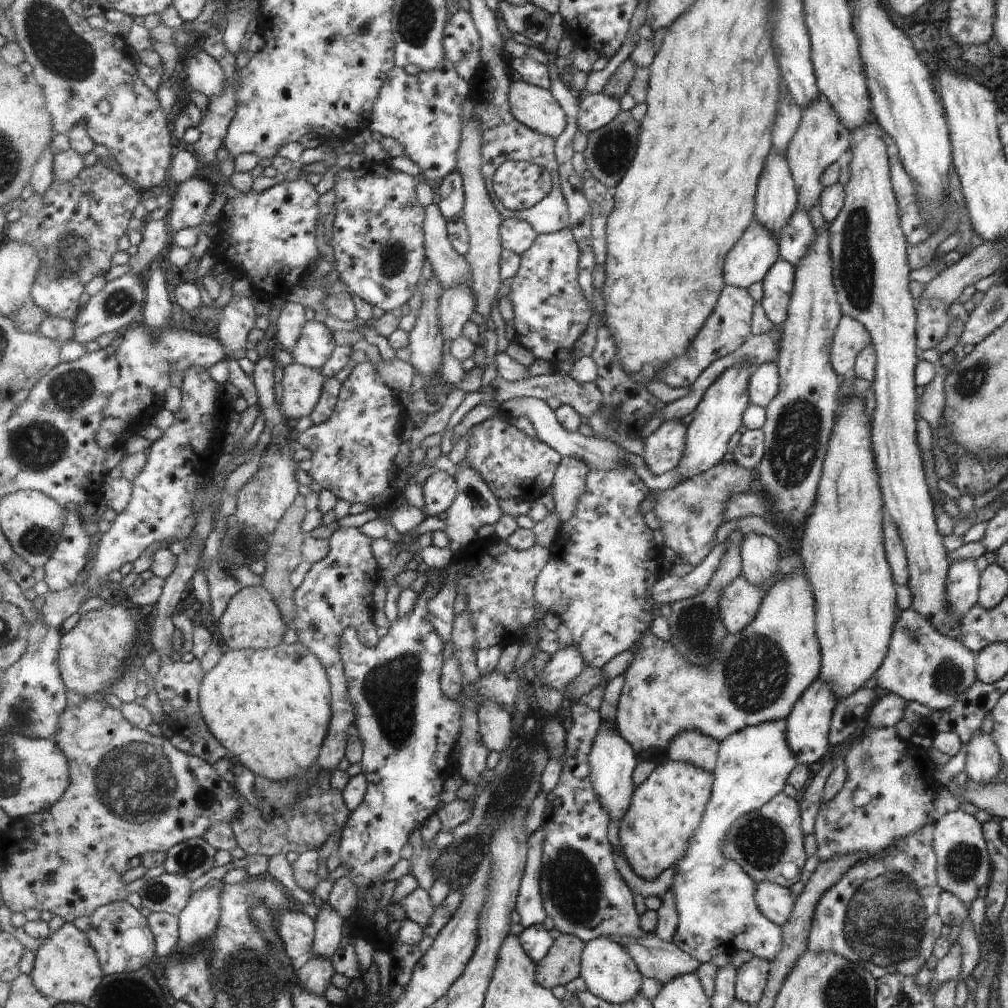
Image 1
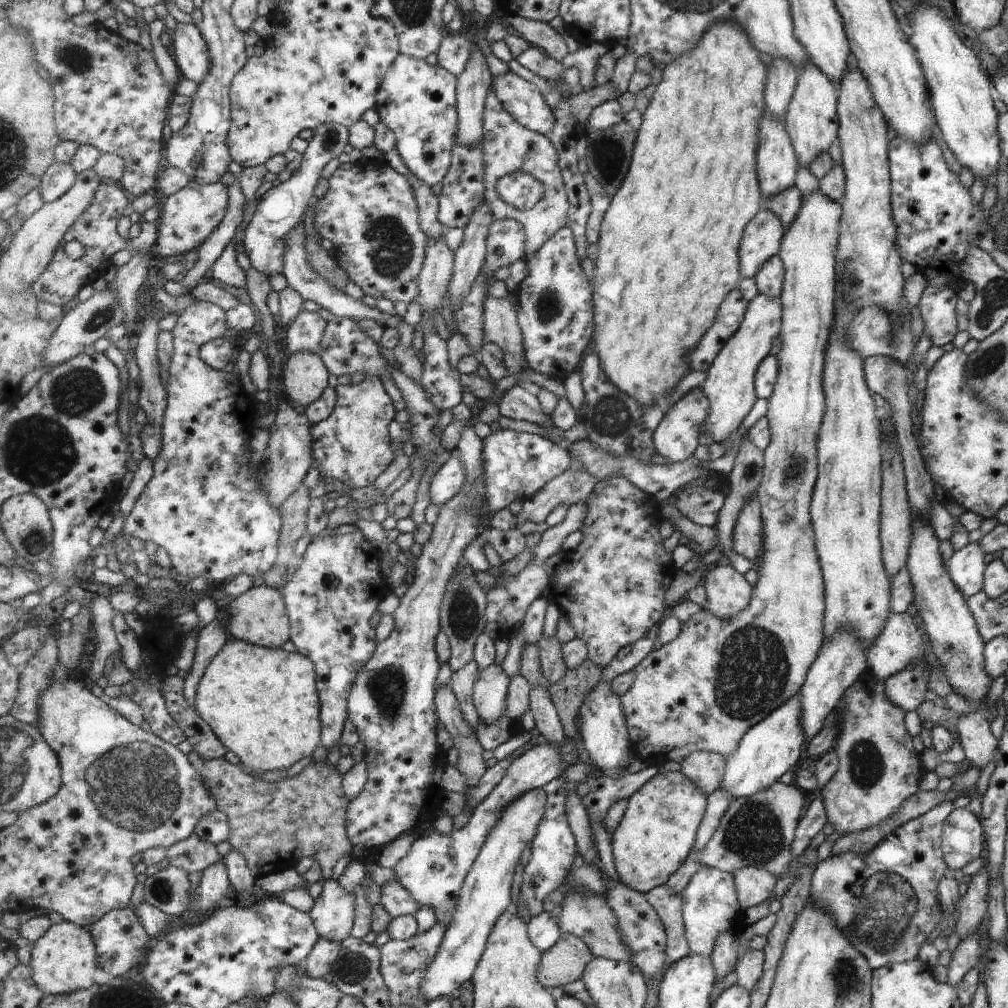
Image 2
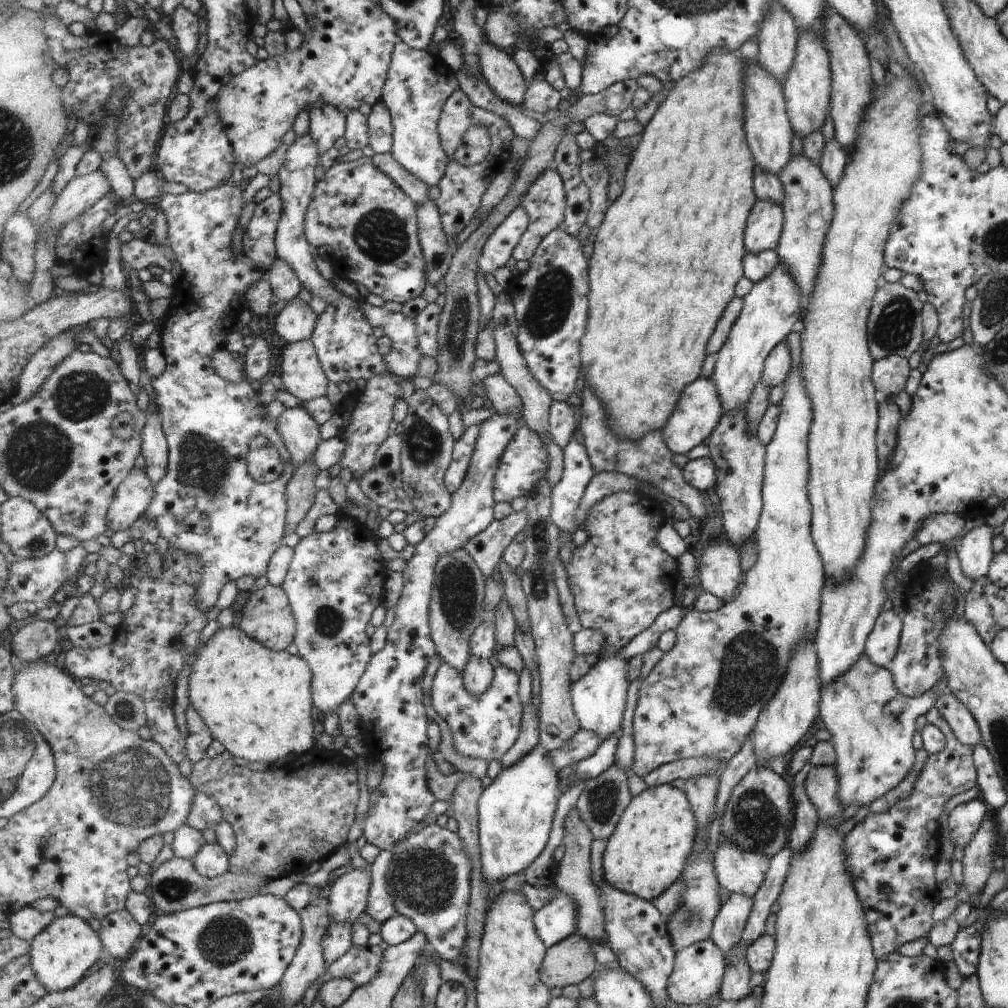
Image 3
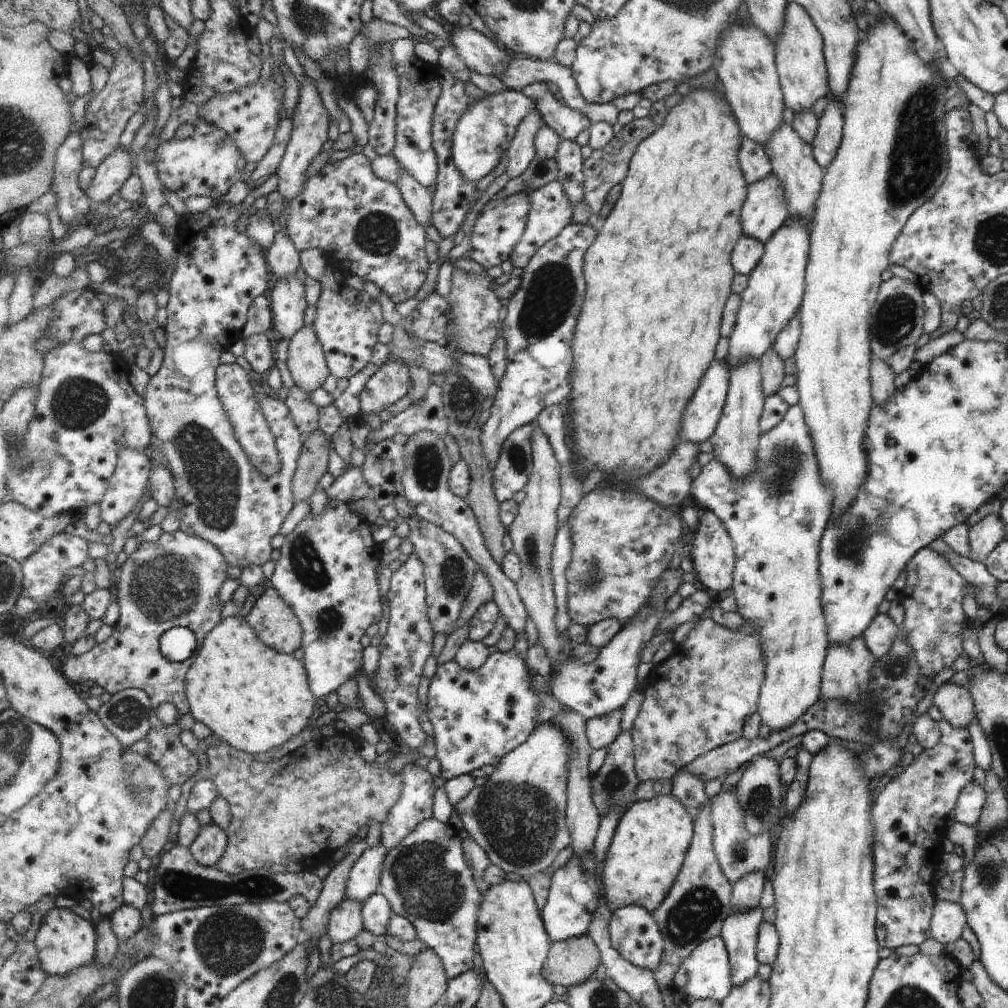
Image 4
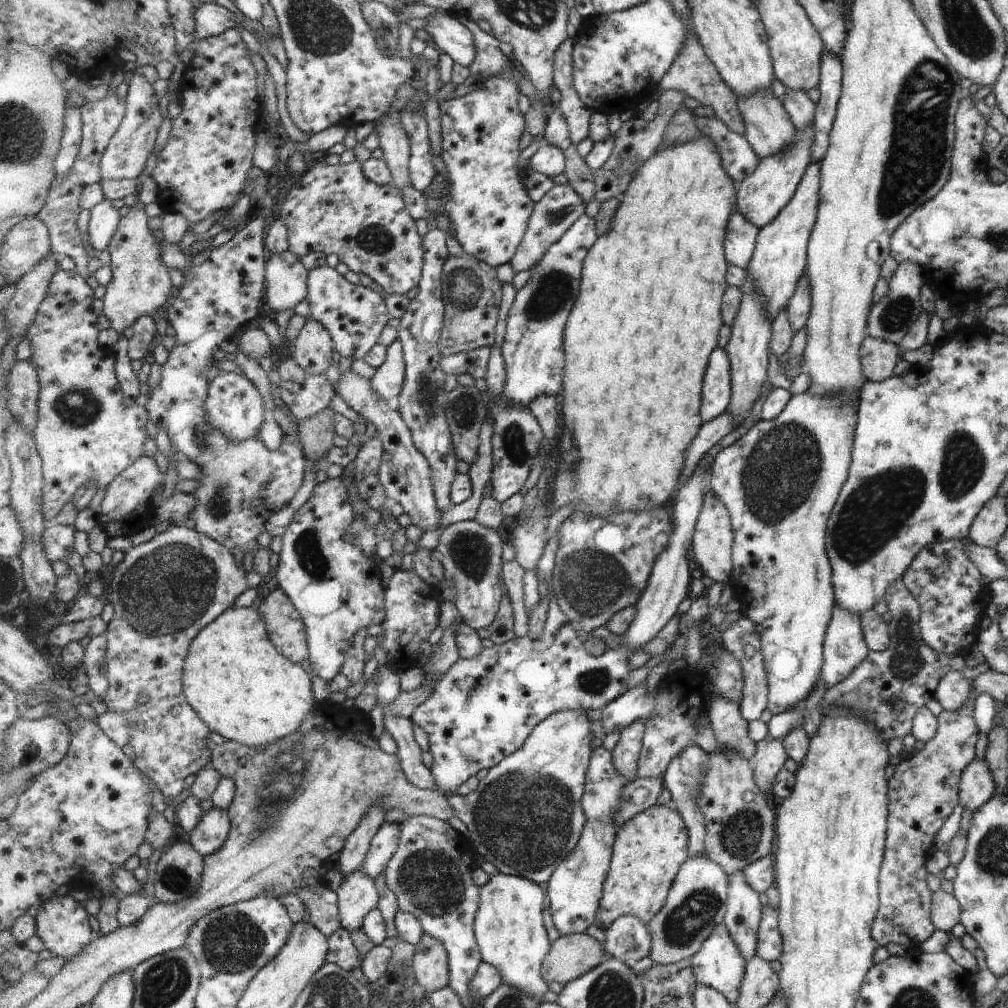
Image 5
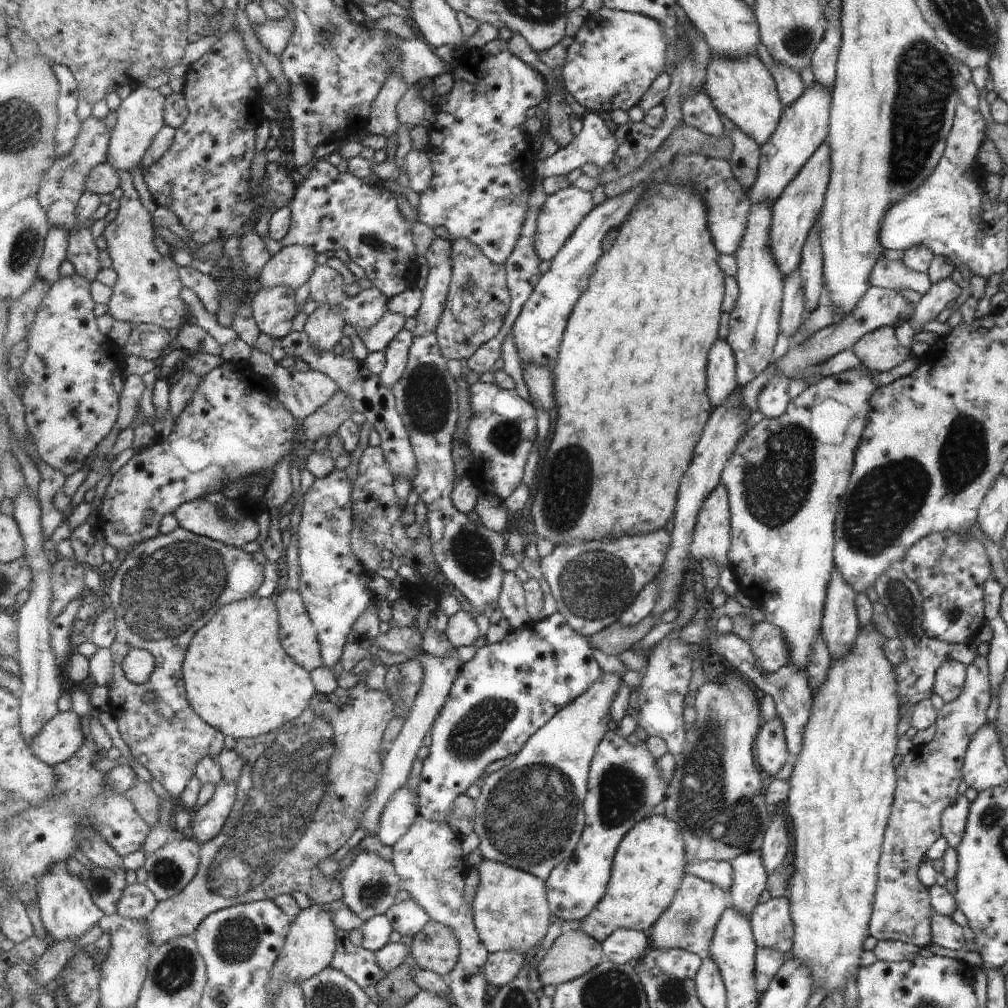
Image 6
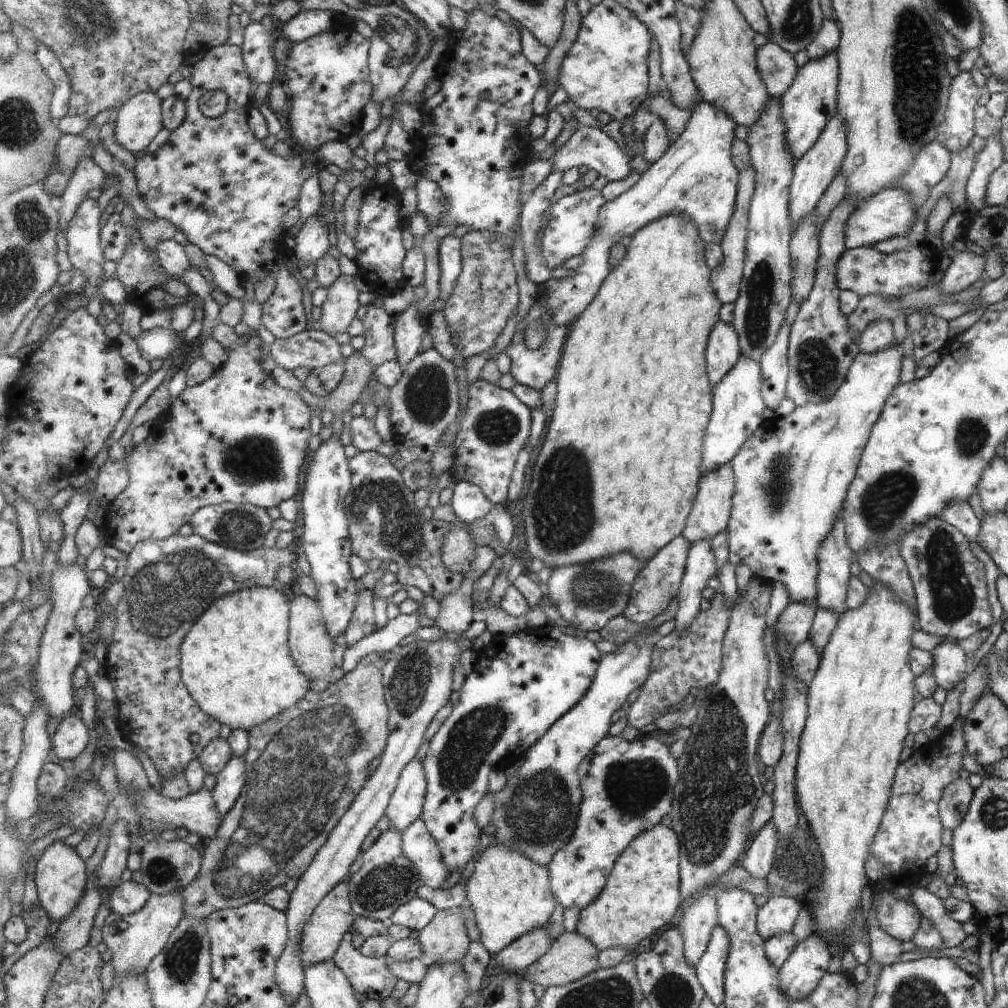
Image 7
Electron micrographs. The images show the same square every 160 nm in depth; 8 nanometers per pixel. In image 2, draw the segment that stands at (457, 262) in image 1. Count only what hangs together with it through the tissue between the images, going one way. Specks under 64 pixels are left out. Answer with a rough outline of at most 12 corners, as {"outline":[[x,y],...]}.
{"outline":[[406,176],[420,203],[420,222],[435,242],[445,239],[440,201],[416,177]]}

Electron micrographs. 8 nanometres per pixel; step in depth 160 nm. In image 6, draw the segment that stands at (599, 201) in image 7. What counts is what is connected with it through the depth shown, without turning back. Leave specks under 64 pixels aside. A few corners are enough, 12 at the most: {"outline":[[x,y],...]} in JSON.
{"outline":[[591,192],[548,195],[533,250],[553,261],[596,207]]}

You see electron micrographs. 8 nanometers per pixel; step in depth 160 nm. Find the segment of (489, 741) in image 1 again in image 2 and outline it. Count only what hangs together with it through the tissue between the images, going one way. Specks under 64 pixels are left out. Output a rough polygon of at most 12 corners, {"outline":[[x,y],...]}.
{"outline":[[502,664],[481,669],[473,697],[485,724],[506,713],[509,676]]}

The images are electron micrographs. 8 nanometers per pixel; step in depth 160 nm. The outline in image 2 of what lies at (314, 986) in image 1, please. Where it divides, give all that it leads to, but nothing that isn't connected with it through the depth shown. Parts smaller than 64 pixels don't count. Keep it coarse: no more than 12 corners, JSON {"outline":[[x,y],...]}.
{"outline":[[320,938],[300,966],[313,979],[331,974],[340,942]]}

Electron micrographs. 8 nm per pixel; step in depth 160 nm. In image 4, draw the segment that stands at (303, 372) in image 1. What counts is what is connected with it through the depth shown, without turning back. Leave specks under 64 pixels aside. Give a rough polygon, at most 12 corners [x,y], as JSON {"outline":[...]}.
{"outline":[[313,325],[290,338],[295,384],[311,392],[332,374]]}

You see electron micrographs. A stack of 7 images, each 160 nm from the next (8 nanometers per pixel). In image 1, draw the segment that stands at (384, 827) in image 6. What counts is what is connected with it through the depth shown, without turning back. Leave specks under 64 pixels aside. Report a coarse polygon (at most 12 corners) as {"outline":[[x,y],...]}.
{"outline":[[319,912],[311,955],[332,959],[345,937],[343,916]]}

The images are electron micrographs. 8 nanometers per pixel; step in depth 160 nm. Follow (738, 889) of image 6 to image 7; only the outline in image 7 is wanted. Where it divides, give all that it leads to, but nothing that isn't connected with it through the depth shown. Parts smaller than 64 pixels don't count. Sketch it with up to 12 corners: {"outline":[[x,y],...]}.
{"outline":[[769,821],[745,852],[741,865],[767,879],[775,862],[777,825]]}

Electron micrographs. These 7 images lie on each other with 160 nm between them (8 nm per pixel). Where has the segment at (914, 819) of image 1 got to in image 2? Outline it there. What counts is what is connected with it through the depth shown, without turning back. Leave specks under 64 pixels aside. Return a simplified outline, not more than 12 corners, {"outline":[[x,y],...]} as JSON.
{"outline":[[867,670],[843,694],[833,832],[891,818],[925,771]]}

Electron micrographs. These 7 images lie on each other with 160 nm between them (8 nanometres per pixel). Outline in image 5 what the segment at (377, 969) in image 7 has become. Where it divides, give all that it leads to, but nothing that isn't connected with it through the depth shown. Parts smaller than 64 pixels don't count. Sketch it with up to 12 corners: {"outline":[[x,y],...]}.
{"outline":[[339,929],[329,938],[327,962],[346,971],[362,970],[364,956],[351,934]]}

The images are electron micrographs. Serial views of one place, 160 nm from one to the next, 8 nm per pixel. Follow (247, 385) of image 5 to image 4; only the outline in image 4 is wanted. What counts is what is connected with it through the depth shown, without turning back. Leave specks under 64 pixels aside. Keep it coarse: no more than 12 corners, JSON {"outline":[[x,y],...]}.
{"outline":[[217,369],[216,387],[237,438],[272,477],[280,450],[247,373]]}

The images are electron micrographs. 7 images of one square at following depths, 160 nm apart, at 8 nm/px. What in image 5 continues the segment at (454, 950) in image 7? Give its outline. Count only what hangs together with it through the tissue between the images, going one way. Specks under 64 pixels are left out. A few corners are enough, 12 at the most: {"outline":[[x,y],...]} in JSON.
{"outline":[[424,933],[414,976],[426,994],[450,984],[445,945]]}

